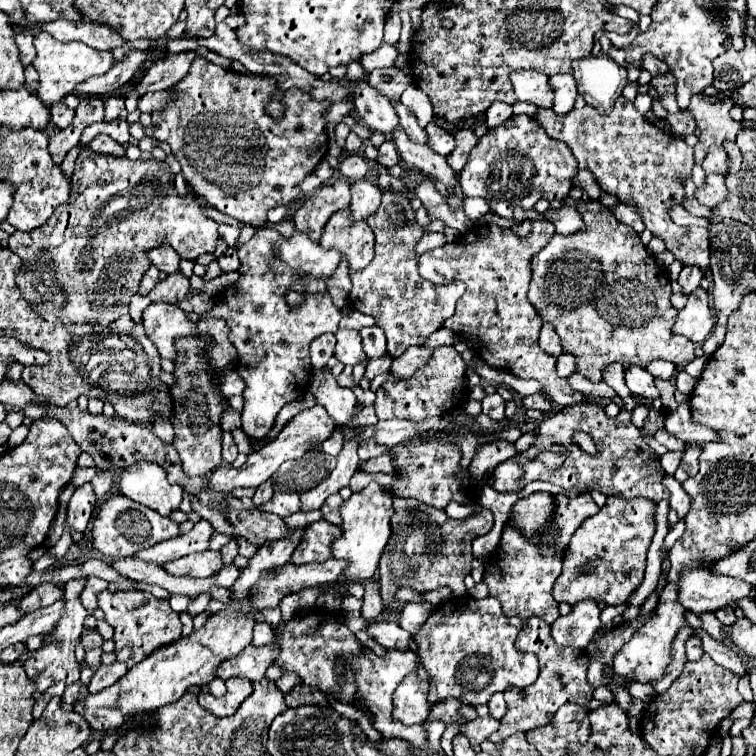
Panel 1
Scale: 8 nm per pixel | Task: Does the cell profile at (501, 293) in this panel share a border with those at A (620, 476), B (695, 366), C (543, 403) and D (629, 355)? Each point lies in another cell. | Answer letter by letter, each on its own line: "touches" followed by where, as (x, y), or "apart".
A: touches (572, 404)
B: apart
C: touches (549, 399)
D: touches (531, 278)

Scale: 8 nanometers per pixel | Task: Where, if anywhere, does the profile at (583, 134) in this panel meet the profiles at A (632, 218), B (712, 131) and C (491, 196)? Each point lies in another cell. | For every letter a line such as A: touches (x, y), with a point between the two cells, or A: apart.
A: touches (636, 208)
B: touches (693, 155)
C: touches (558, 139)

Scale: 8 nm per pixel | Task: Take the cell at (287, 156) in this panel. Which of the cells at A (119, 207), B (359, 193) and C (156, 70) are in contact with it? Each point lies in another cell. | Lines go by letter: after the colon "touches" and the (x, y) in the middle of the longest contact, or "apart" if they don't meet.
A: touches (197, 197)
B: apart
C: touches (209, 61)

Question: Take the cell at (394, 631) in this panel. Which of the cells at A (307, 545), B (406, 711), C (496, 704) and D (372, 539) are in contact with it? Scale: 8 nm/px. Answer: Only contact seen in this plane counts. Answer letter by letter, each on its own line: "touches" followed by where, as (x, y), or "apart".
A: apart
B: apart
C: apart
D: apart

